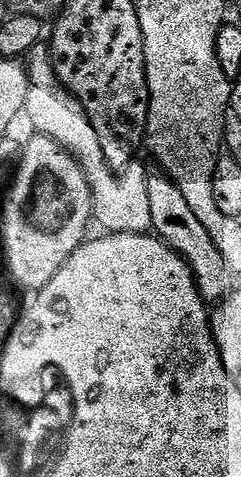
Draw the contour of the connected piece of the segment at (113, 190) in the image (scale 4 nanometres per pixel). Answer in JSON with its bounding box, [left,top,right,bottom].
[24,47,150,235]

